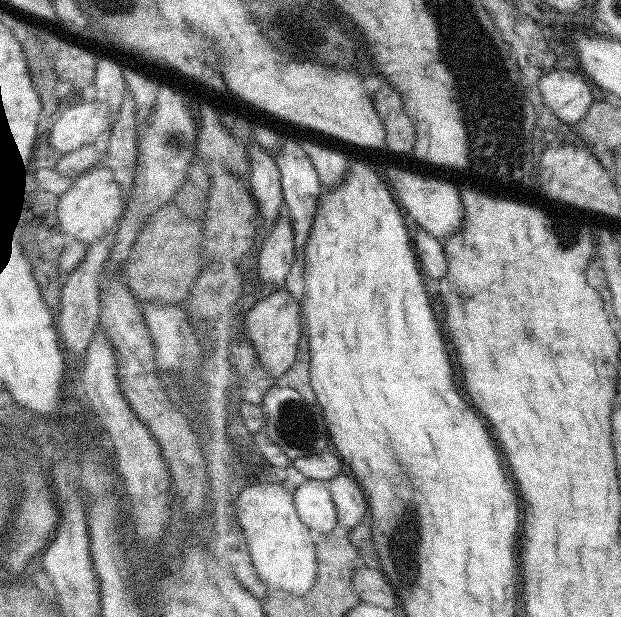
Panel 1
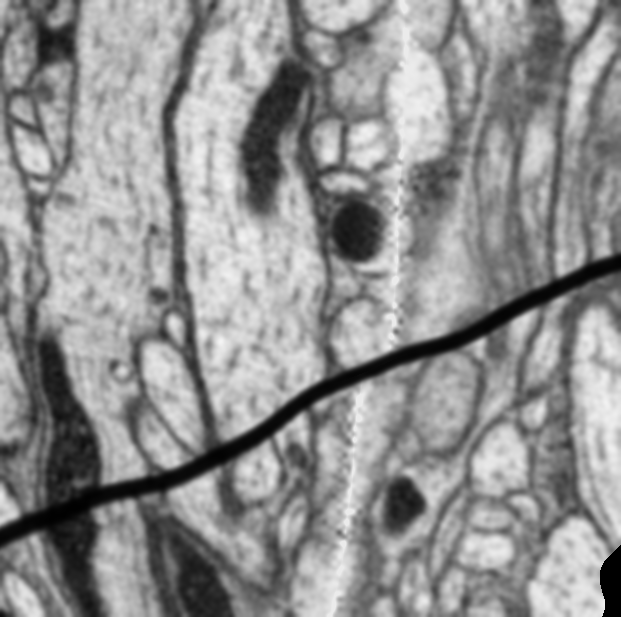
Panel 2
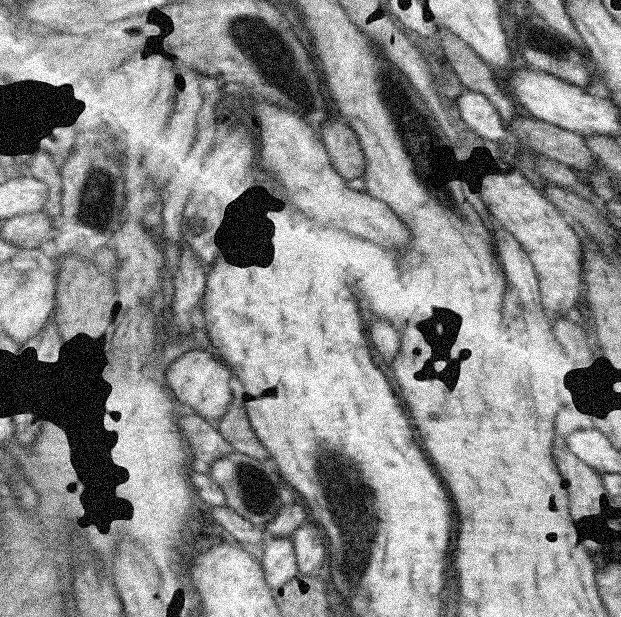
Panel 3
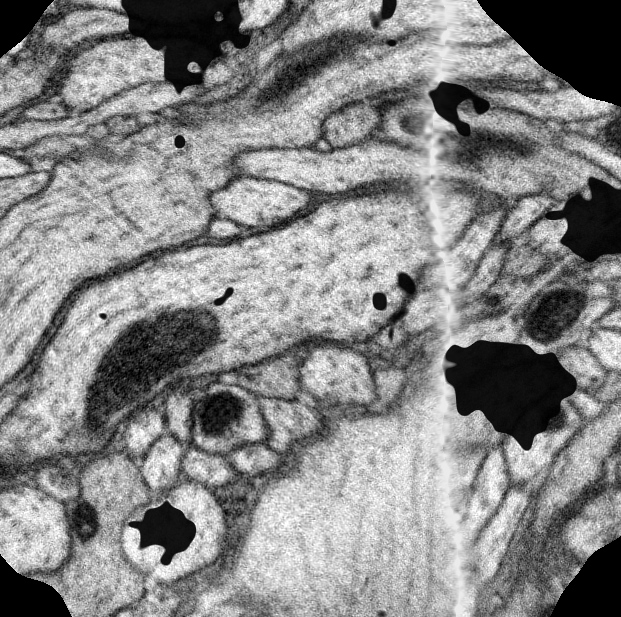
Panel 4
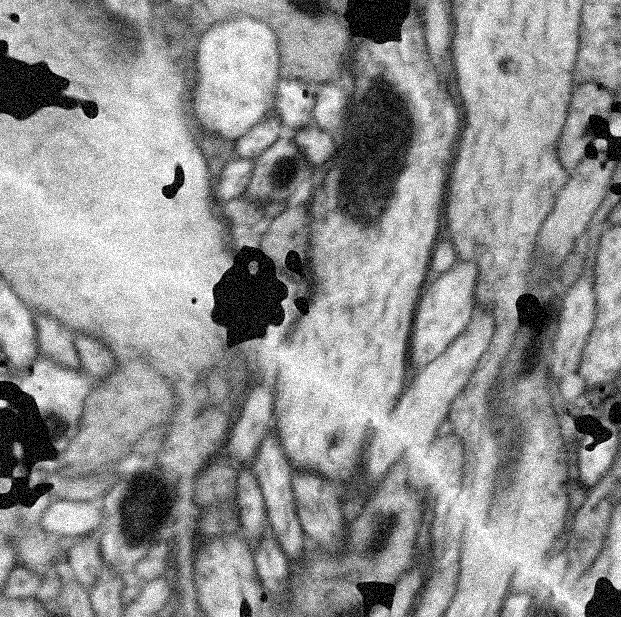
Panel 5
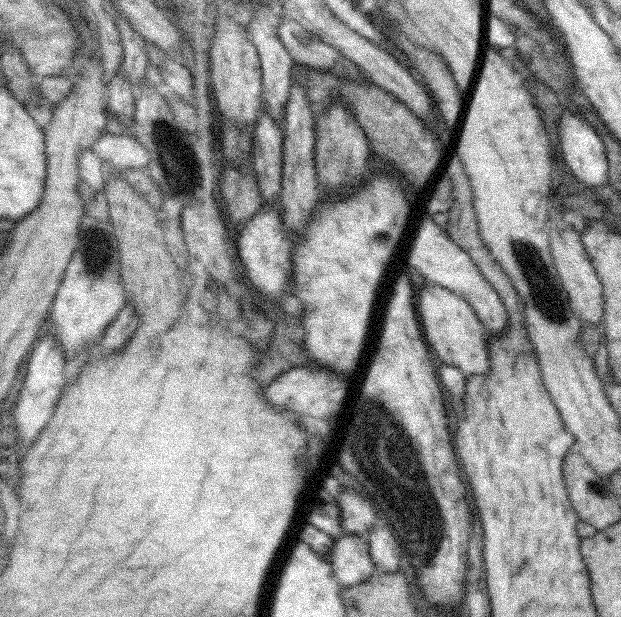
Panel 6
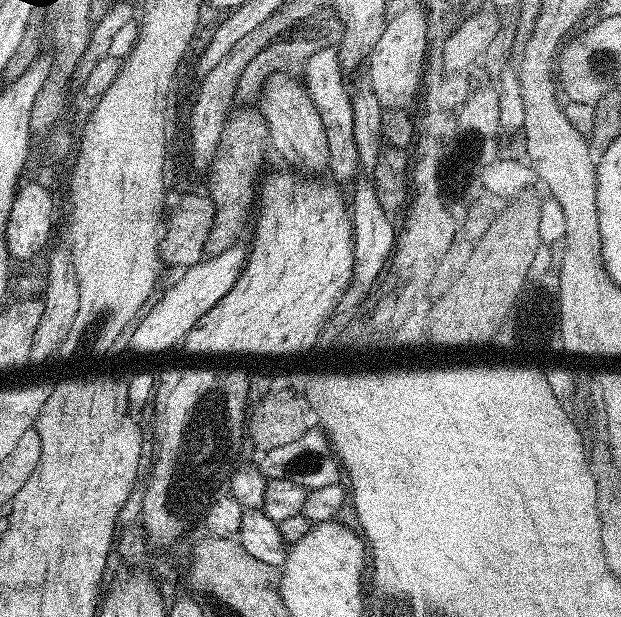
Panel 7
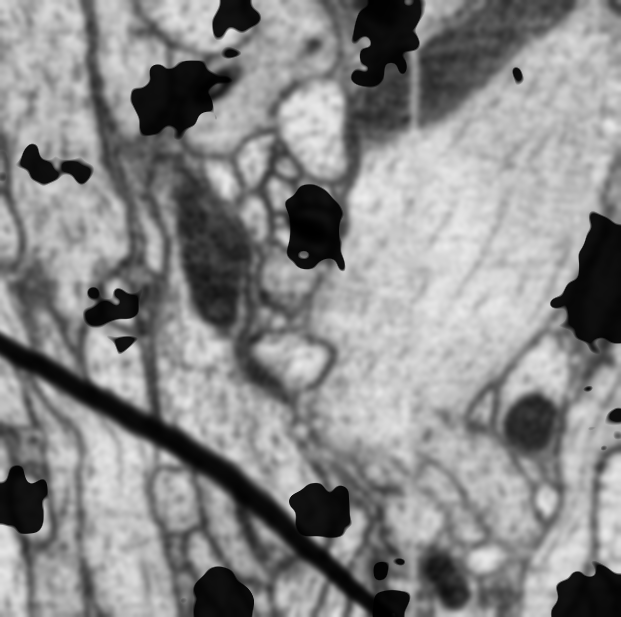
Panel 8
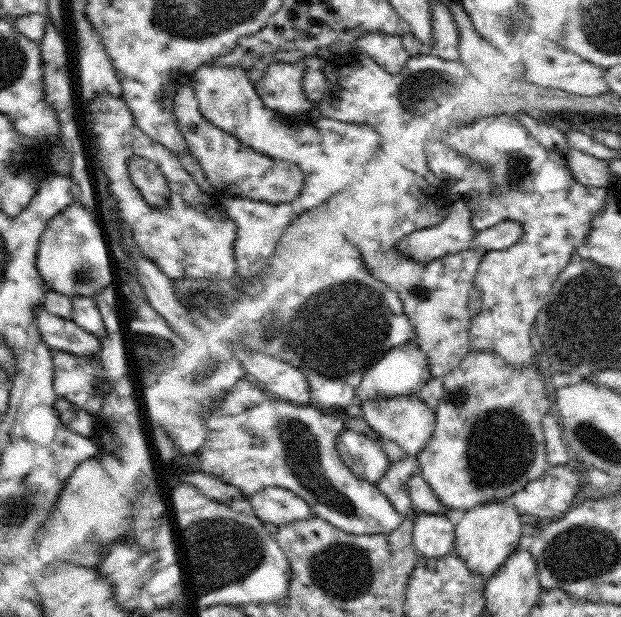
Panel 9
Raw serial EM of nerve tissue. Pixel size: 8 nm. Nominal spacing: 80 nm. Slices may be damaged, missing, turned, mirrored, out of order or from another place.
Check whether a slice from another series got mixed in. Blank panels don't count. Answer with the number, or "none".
9

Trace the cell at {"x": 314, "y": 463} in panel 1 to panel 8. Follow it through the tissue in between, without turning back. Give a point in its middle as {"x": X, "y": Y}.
{"x": 251, "y": 211}

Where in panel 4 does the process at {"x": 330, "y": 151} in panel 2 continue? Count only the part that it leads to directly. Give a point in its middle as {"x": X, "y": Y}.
{"x": 141, "y": 429}

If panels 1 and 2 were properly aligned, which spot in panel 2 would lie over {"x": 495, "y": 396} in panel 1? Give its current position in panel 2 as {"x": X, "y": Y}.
{"x": 165, "y": 207}

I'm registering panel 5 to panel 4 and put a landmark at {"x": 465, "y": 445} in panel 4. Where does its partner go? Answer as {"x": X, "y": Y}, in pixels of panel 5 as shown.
{"x": 118, "y": 356}

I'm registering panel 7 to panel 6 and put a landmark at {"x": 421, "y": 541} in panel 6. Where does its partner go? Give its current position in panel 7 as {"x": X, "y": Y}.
{"x": 190, "y": 514}

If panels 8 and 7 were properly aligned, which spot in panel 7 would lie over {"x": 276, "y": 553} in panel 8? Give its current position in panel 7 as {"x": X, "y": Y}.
{"x": 271, "y": 156}

